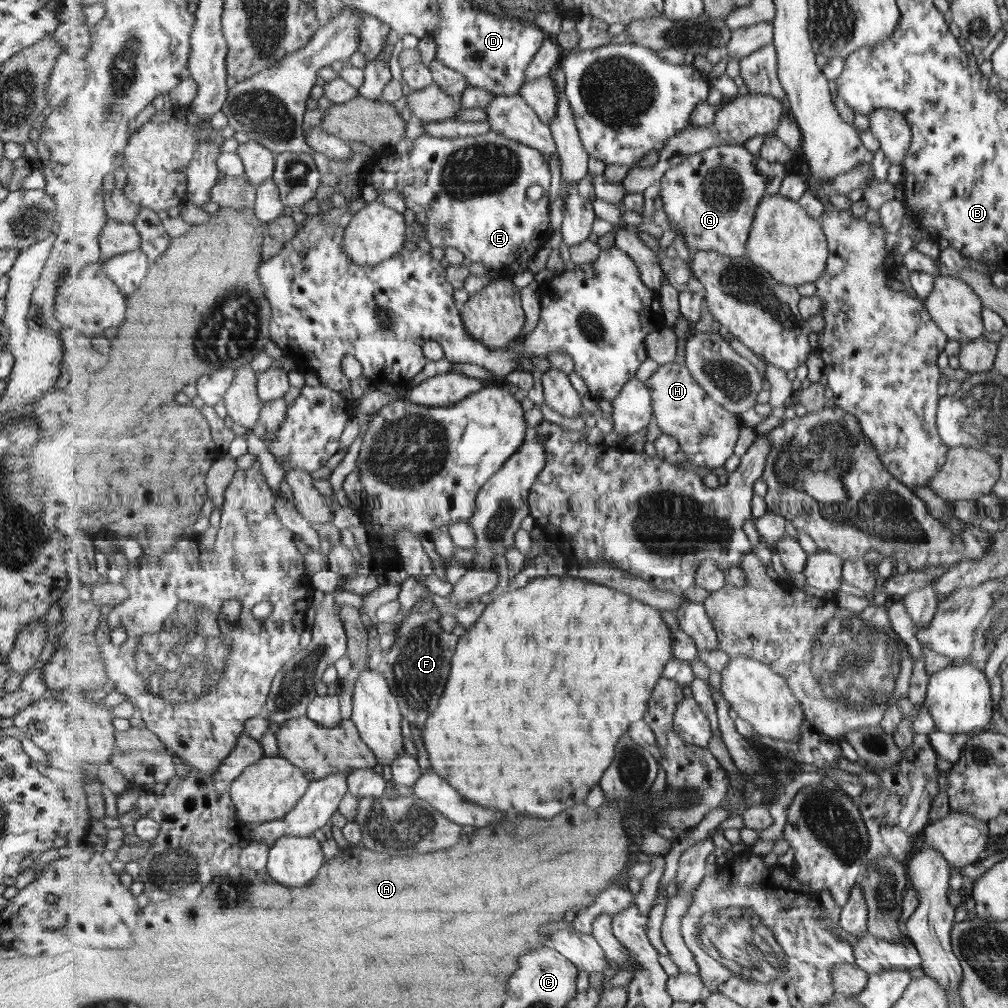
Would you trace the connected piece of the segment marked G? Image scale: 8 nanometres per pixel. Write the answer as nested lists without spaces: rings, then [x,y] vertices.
[[[717,145],[691,155],[679,166],[669,169],[660,180],[659,195],[663,208],[672,222],[684,234],[690,252],[717,251],[730,257],[747,256],[749,233],[756,215],[757,206],[766,195],[769,179],[756,165],[757,157],[743,145]]]

